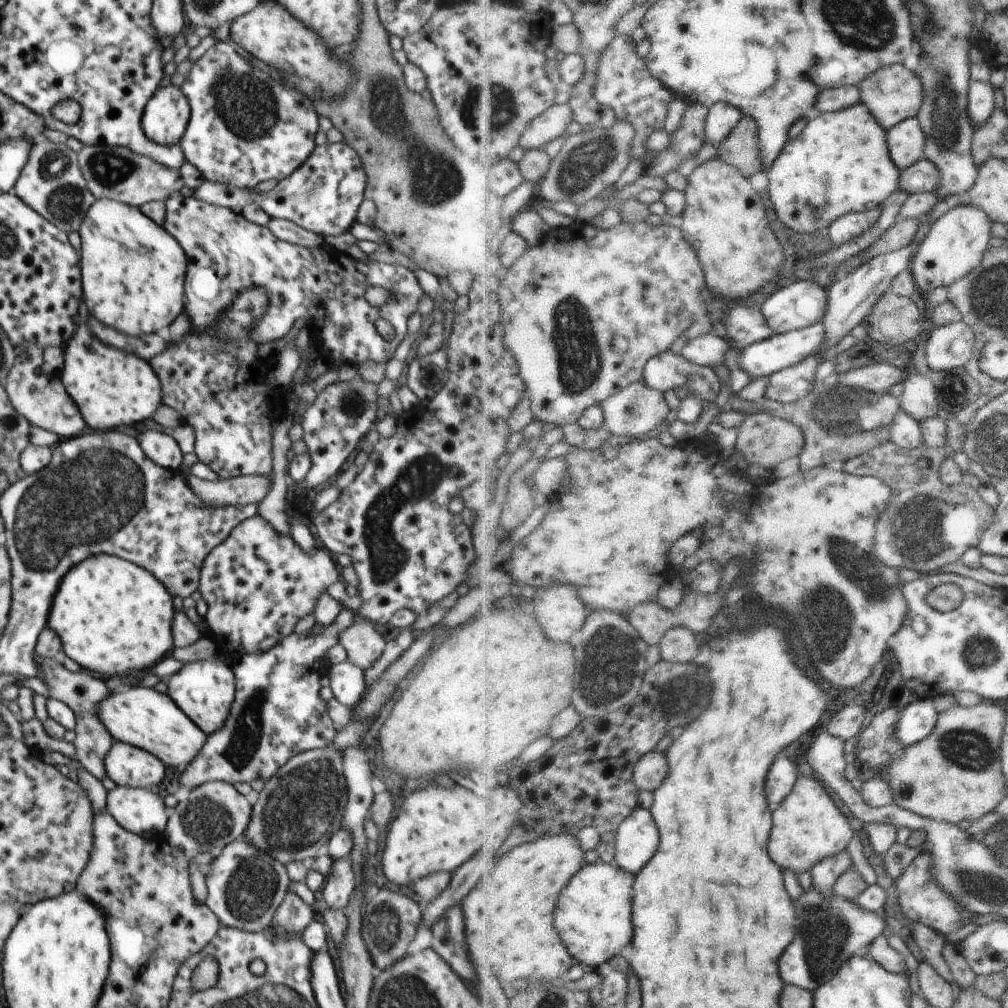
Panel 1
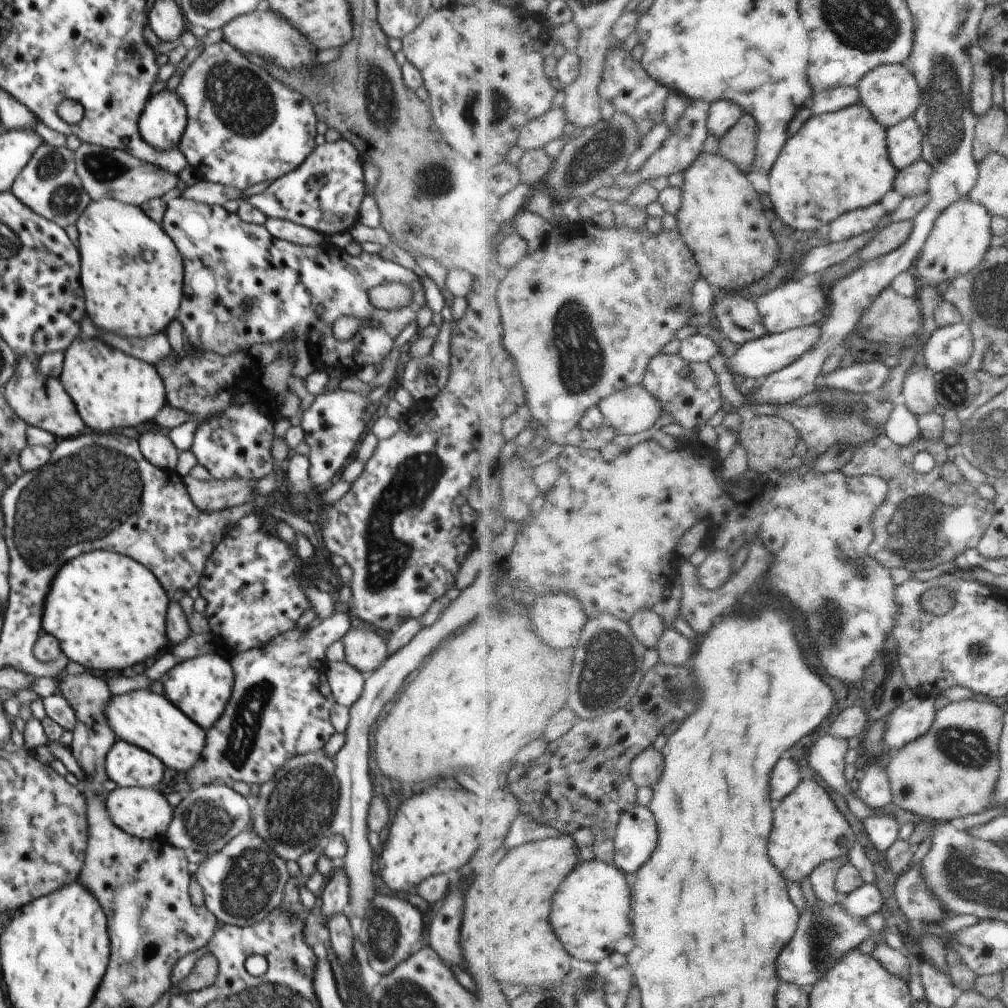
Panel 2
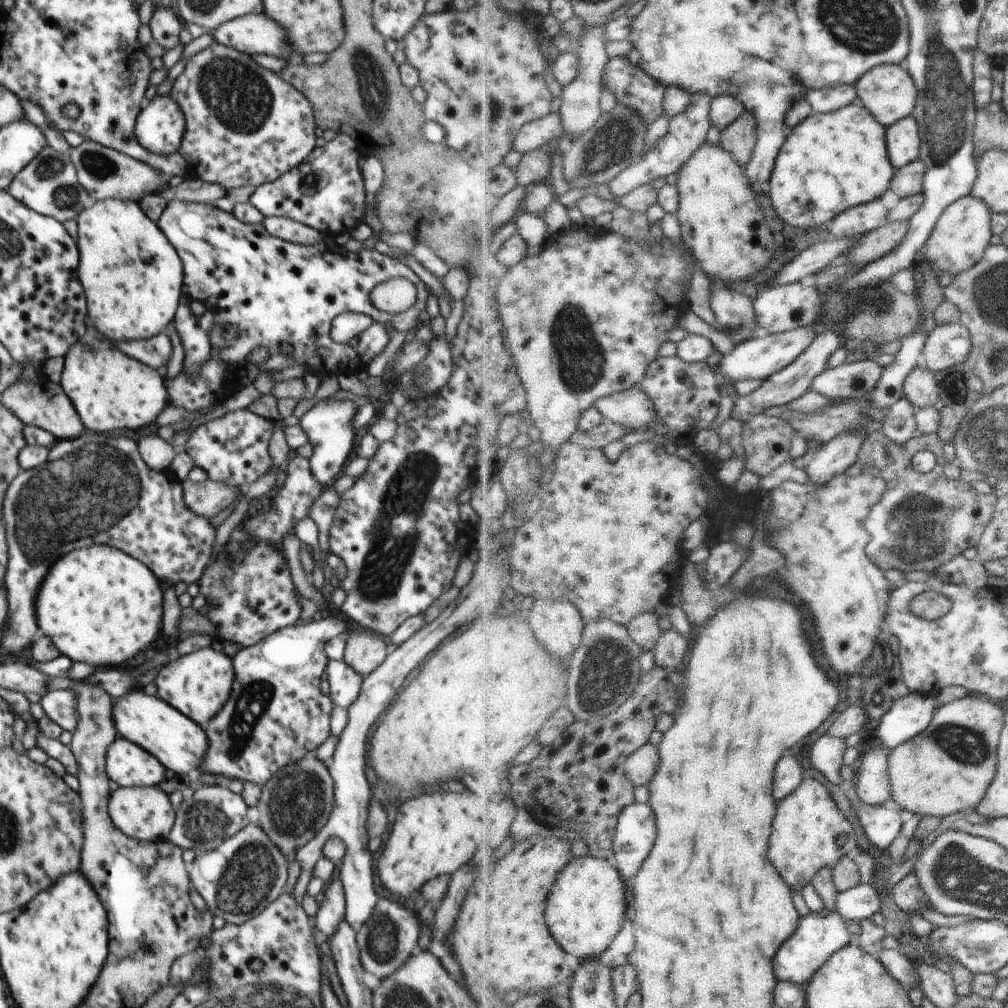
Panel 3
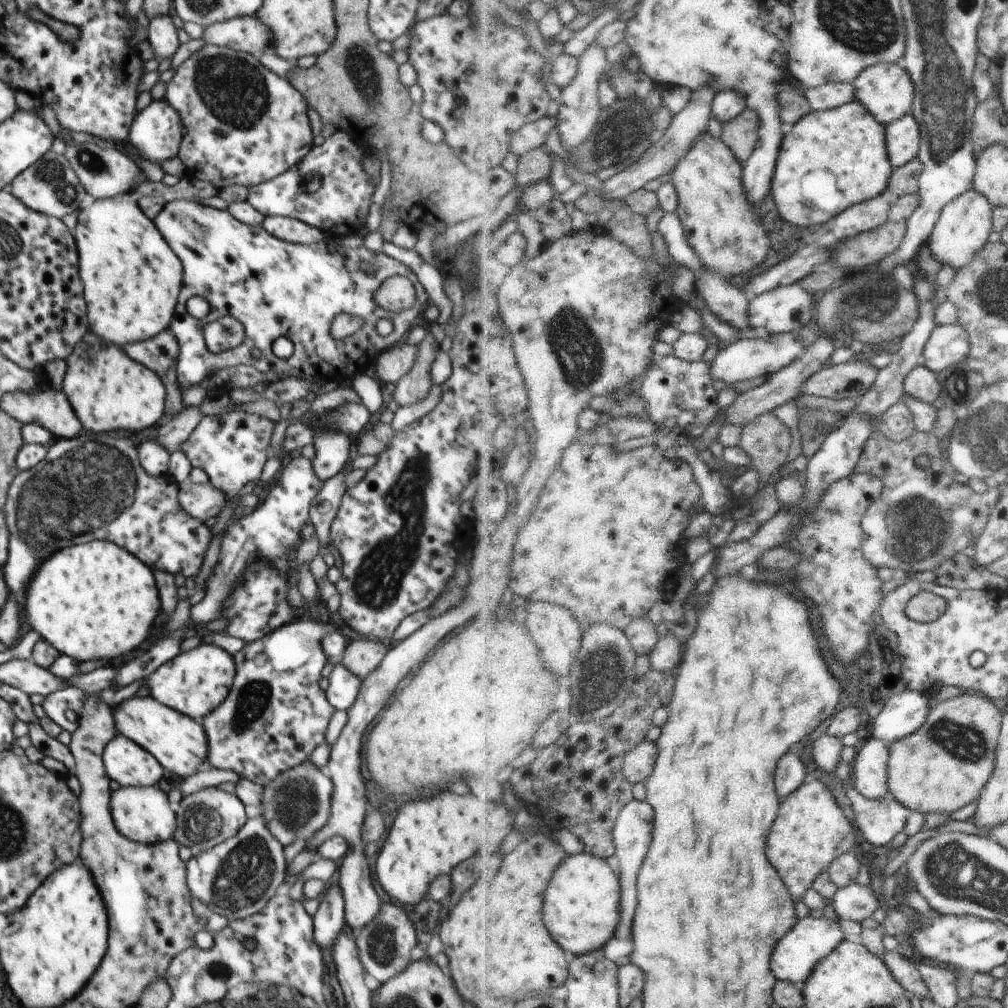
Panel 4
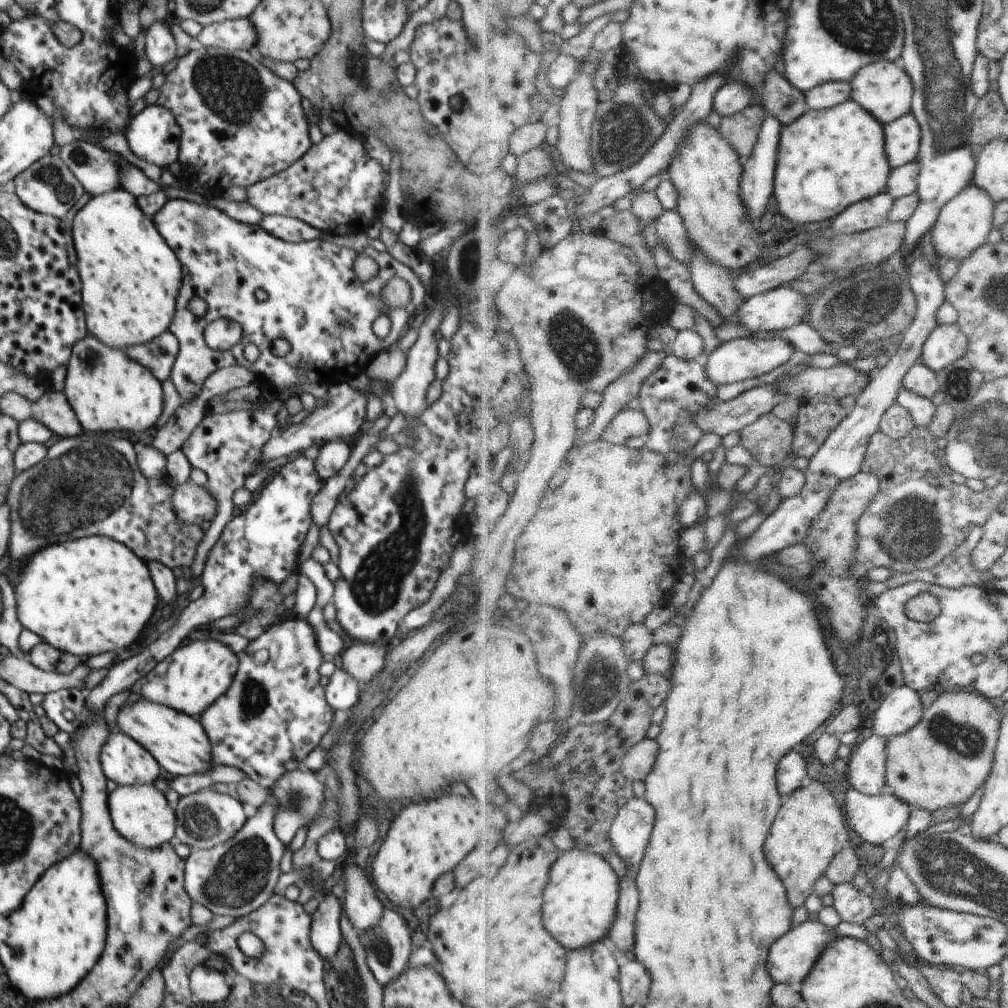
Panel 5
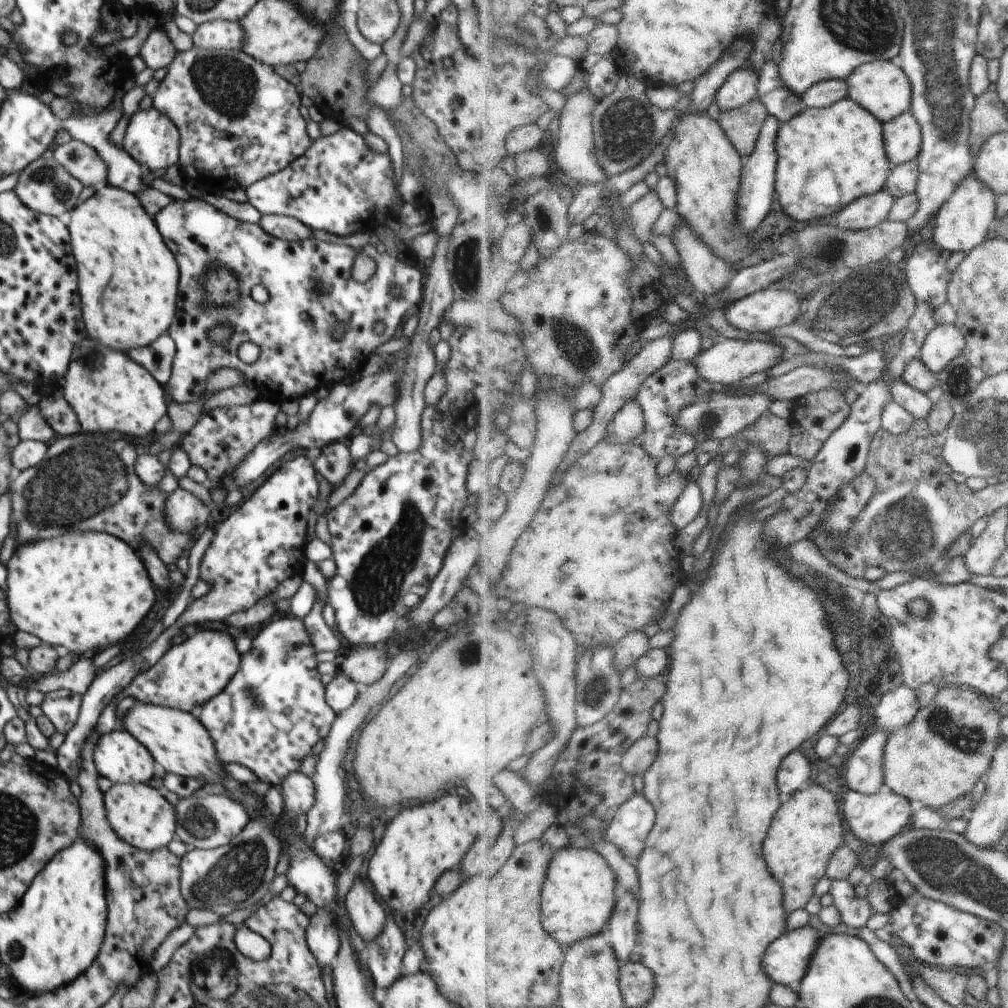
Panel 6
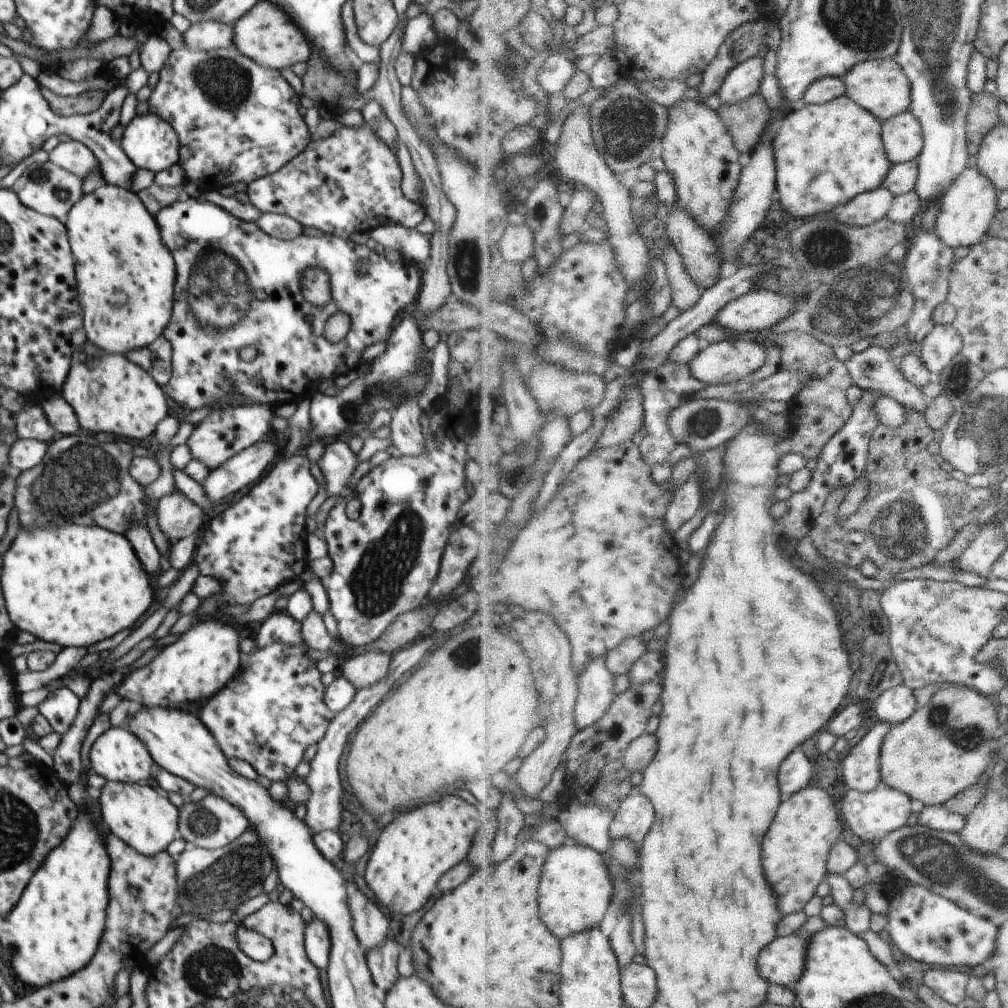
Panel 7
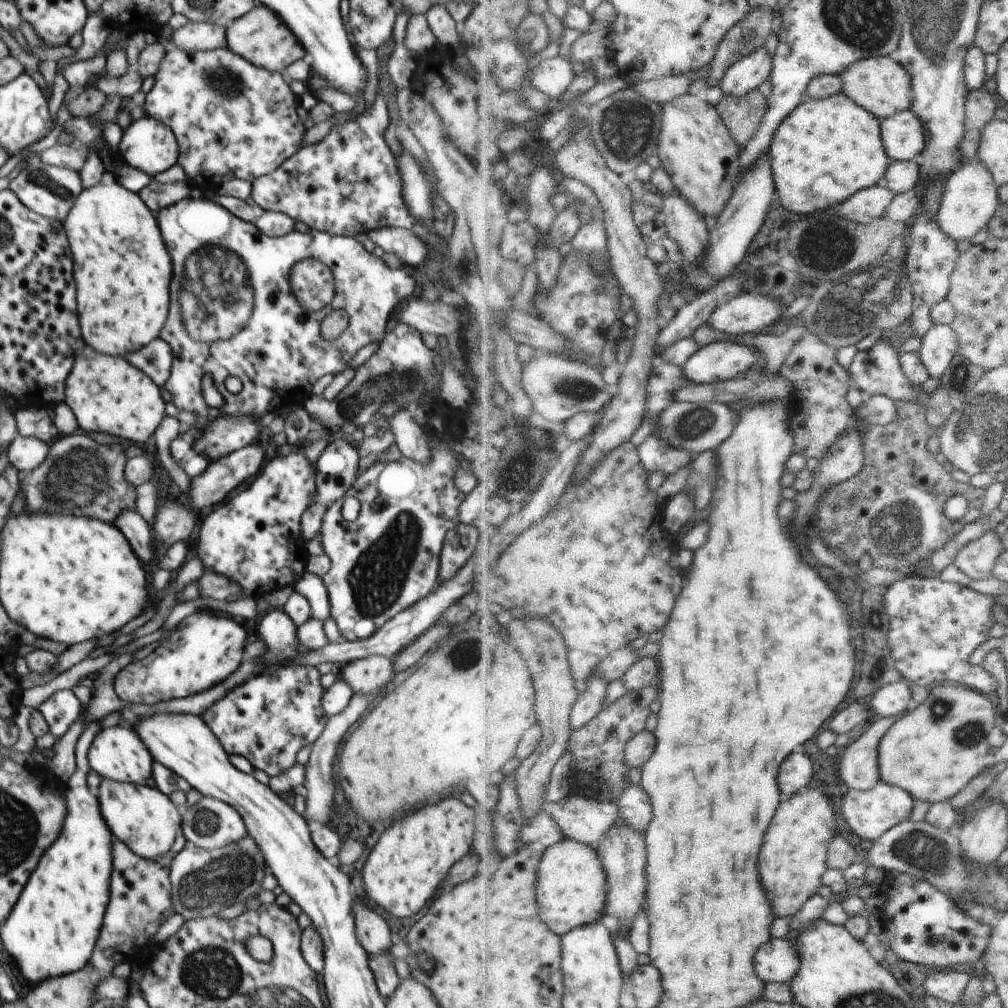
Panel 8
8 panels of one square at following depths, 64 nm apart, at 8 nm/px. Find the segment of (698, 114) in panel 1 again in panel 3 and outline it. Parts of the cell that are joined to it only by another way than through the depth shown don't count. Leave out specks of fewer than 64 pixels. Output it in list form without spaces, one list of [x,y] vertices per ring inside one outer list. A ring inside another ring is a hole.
[[[693,94],[692,104],[690,104],[688,110],[684,114],[680,114],[676,120],[673,120],[670,134],[642,162],[630,166],[612,183],[612,192],[616,199],[621,199],[640,186],[650,184],[658,178],[668,178],[672,174],[678,174],[696,156],[696,152],[706,144],[708,132],[712,130],[711,112],[714,99],[710,94]]]

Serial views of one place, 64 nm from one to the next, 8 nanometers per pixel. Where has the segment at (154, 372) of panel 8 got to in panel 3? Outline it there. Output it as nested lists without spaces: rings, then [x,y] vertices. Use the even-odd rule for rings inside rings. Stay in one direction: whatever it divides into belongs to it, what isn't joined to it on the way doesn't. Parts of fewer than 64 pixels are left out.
[[[165,333],[157,334],[148,339],[135,341],[117,341],[115,345],[124,354],[131,356],[150,366],[161,373],[165,372],[165,367],[172,356],[172,342]]]

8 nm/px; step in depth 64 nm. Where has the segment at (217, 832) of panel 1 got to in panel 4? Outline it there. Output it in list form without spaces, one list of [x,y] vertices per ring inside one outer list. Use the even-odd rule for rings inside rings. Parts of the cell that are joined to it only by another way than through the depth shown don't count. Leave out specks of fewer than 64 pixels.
[[[208,787],[185,795],[176,813],[177,828],[173,839],[180,845],[193,849],[195,853],[210,850],[228,838],[236,836],[246,824],[244,806],[236,794],[225,792],[217,787]]]

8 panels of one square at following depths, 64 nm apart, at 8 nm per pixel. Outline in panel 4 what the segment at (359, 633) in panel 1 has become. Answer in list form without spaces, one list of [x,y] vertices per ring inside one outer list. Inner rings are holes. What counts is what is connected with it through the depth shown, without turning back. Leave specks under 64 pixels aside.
[[[372,638],[349,640],[341,663],[363,680],[380,666],[388,647],[389,644]]]

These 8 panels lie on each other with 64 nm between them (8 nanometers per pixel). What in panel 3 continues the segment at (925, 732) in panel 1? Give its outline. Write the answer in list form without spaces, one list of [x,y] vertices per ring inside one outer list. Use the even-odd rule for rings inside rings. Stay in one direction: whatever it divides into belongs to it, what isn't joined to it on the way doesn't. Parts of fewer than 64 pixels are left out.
[[[913,692],[898,700],[877,728],[876,739],[892,750],[914,740],[928,728],[936,712],[935,697]]]

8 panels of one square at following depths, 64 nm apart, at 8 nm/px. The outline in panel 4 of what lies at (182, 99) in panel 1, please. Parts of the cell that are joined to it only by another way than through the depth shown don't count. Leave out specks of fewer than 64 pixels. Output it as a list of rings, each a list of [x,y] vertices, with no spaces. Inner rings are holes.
[[[152,100],[134,117],[130,144],[150,162],[164,162],[177,156],[183,137],[180,114],[161,100]]]

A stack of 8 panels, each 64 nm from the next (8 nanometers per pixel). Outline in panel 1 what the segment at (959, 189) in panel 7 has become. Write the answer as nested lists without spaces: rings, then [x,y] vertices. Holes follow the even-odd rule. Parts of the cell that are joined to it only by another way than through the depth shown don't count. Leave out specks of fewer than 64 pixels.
[[[965,201],[939,218],[928,231],[911,267],[920,295],[932,293],[938,286],[954,285],[971,273],[983,261],[990,247],[991,227],[992,222],[984,210]]]

